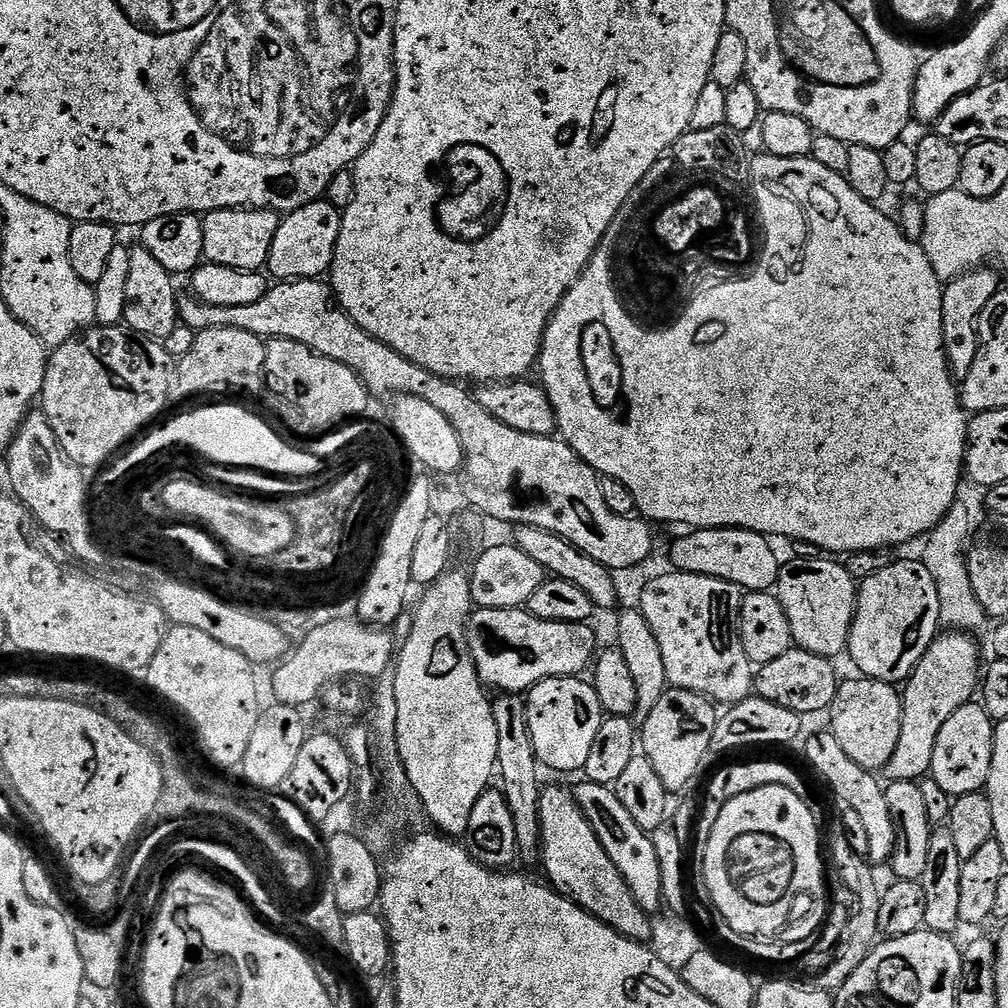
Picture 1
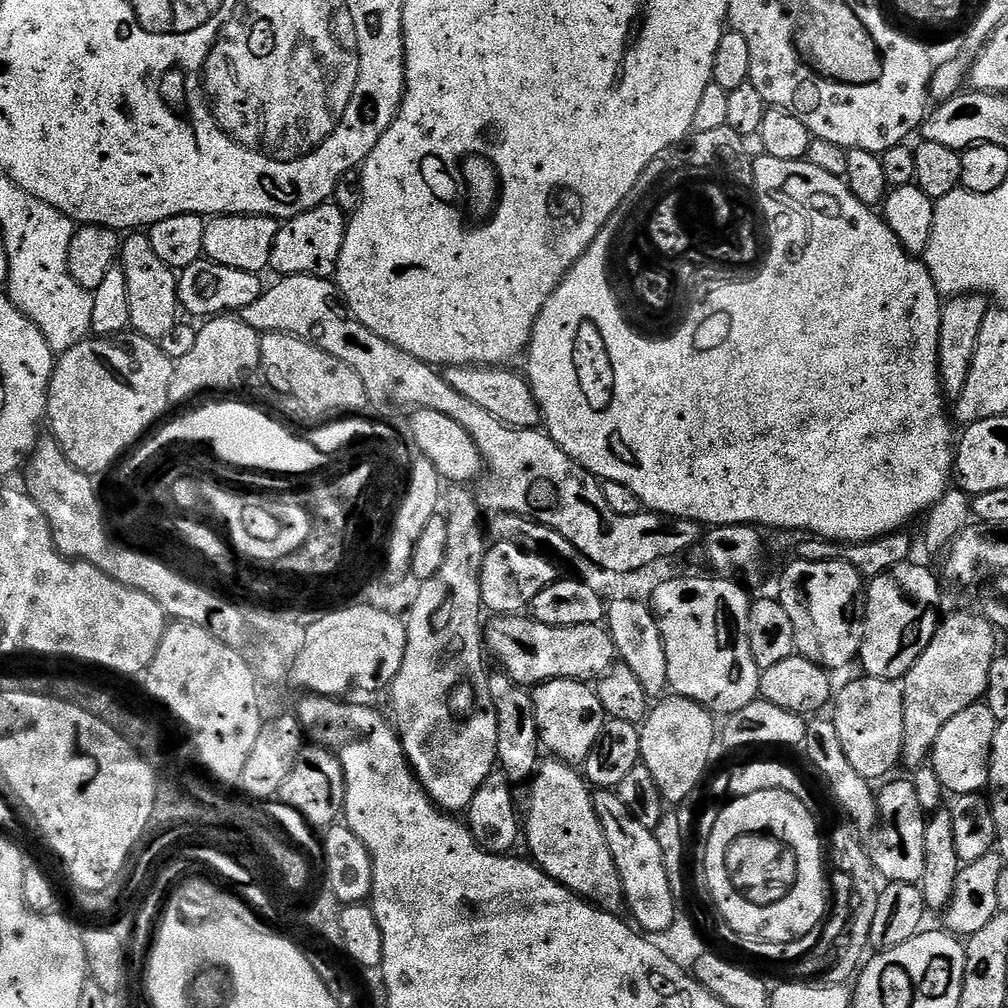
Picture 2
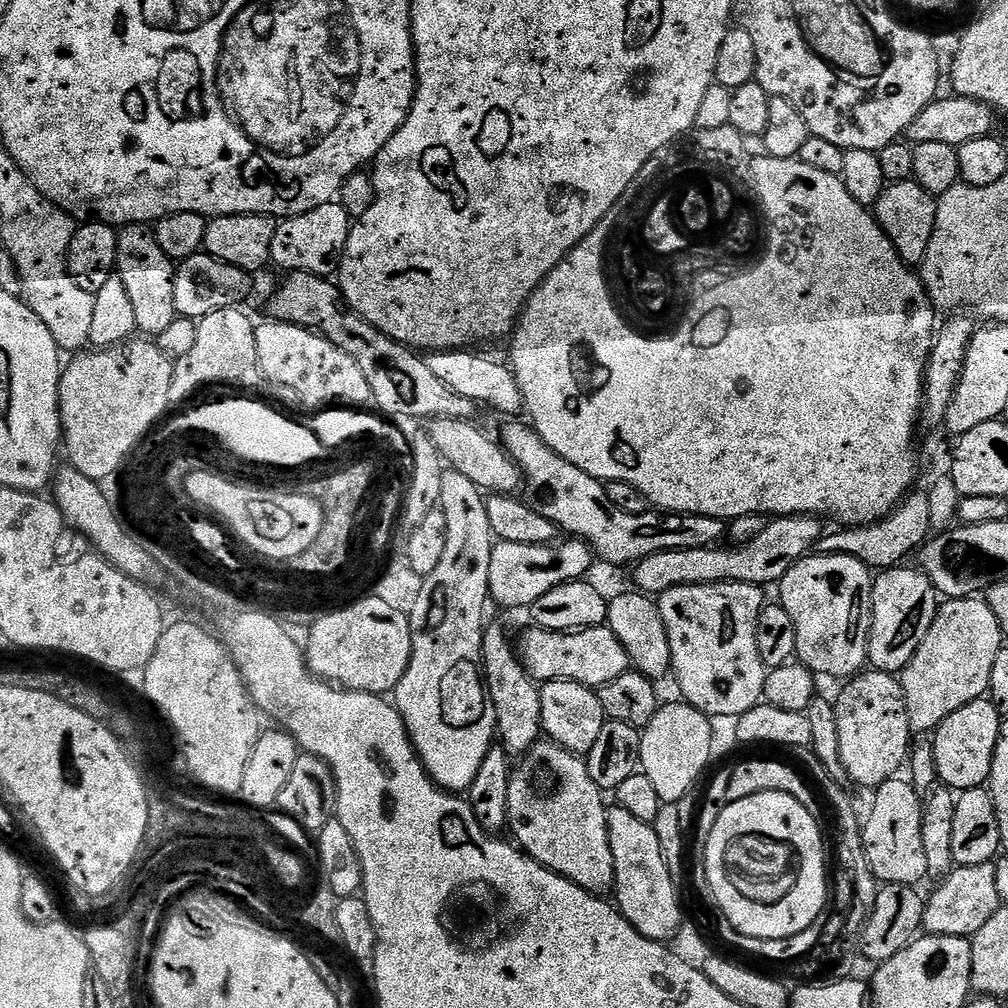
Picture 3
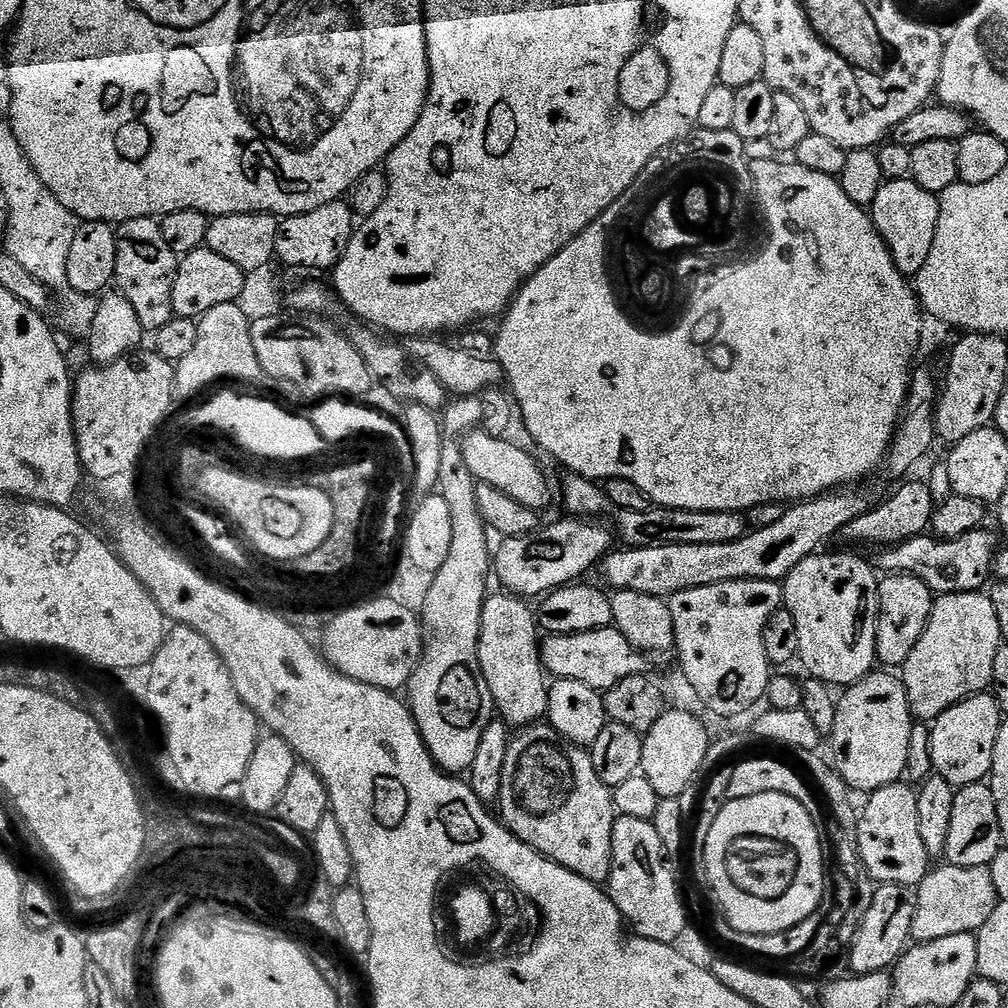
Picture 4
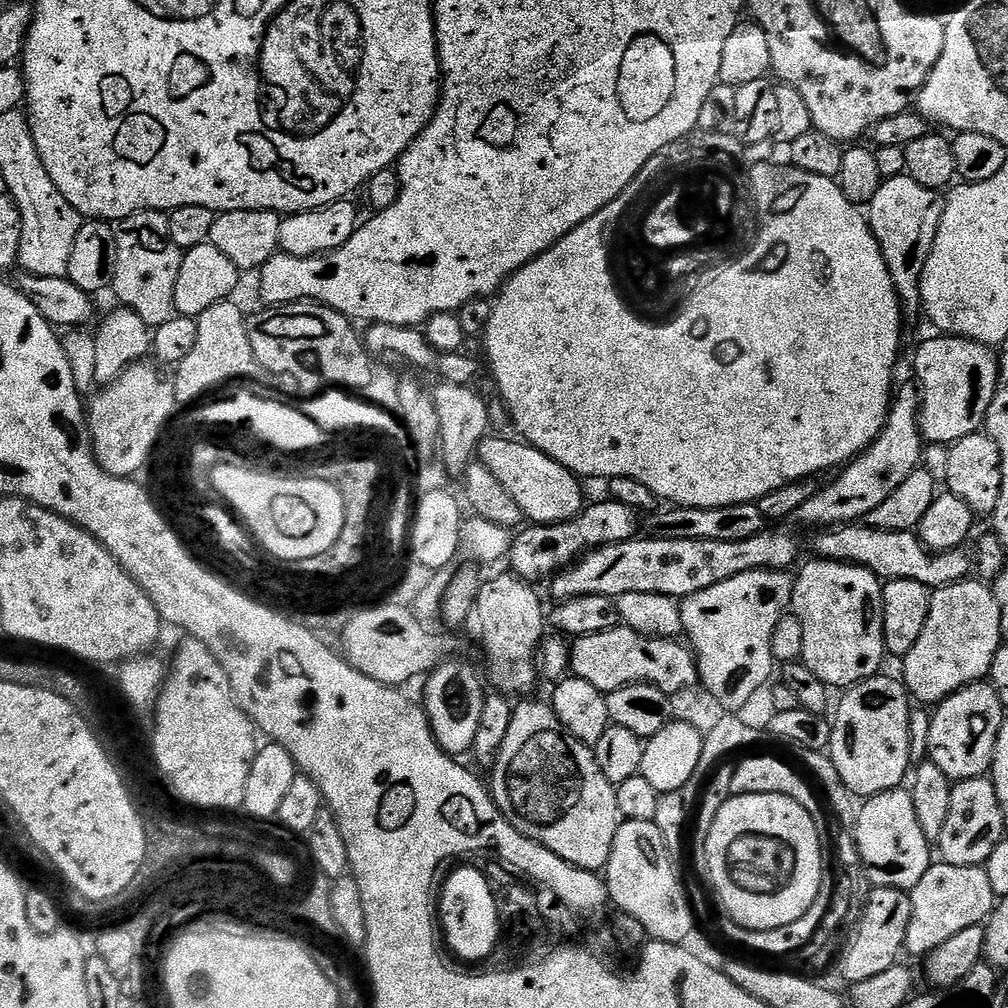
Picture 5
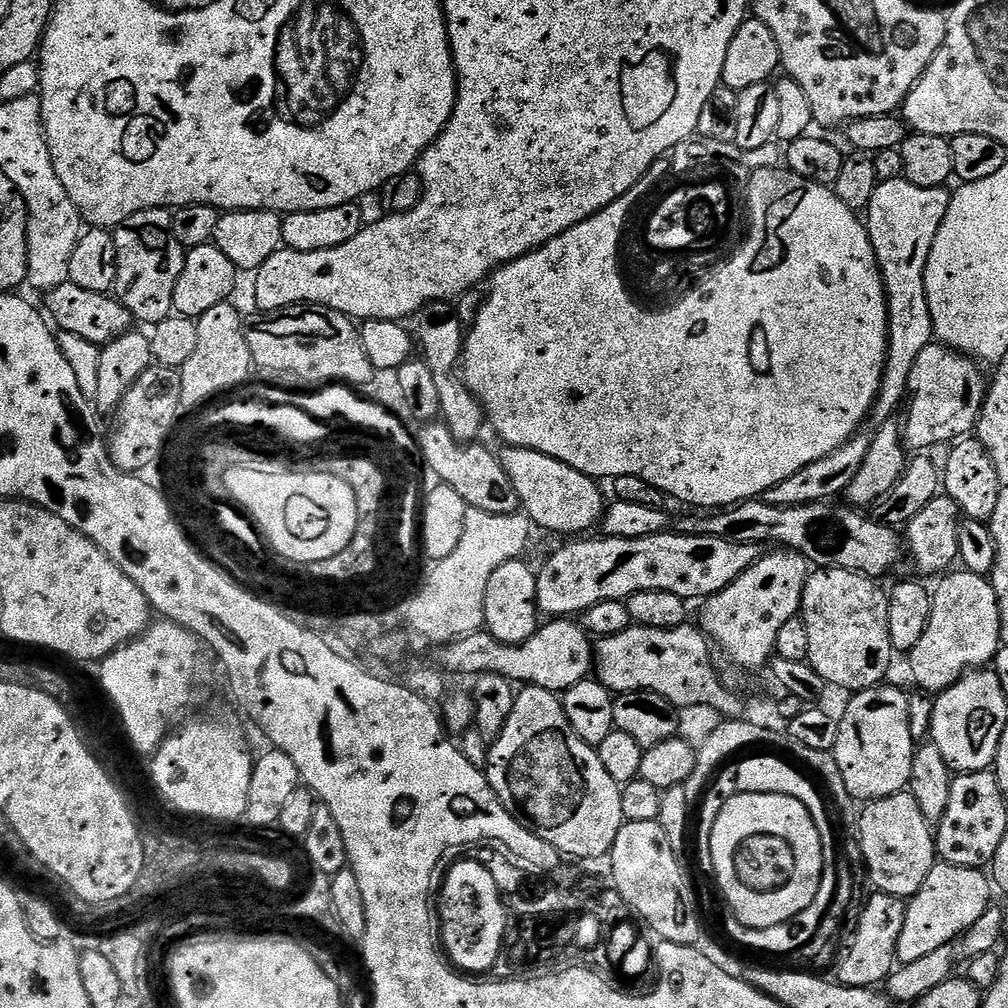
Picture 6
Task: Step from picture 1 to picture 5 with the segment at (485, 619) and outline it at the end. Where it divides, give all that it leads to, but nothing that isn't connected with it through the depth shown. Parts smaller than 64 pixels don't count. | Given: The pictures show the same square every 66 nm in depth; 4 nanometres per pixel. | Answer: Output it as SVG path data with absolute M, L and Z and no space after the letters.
M617 626L598 634L575 637L571 641L570 651L571 675L590 682L590 686L605 694L631 684L652 684L658 690L673 694L684 688L695 689L698 684L696 658L691 647L679 639L643 636L633 628Z

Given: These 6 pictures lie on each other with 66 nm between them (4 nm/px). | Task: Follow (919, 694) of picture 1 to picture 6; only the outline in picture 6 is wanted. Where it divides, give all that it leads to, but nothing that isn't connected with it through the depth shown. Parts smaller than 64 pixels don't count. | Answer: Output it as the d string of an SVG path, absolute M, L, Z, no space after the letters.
M954 570L947 573L938 583L940 583L938 588L933 591L930 622L927 623L922 638L918 640L918 645L908 653L912 678L919 685L917 687L928 694L939 694L960 680L967 671L989 665L995 659L998 648L1001 647L1000 611L991 581L973 572Z

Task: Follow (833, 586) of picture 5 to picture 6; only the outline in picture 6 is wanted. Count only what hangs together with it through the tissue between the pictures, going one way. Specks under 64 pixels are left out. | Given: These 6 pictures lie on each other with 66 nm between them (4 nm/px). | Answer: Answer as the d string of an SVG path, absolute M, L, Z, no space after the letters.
M816 568L811 573L802 590L800 616L806 622L810 637L810 654L807 663L824 679L825 685L845 688L848 694L860 692L863 688L875 688L889 679L894 649L890 642L890 622L888 621L889 593L879 588L871 576L863 576L850 570L837 568Z

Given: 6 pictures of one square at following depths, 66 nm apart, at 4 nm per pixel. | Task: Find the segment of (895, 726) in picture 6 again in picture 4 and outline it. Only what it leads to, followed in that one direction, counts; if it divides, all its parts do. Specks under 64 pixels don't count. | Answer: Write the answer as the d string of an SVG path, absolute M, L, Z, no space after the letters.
M874 670L869 676L859 680L857 684L843 689L844 697L841 695L836 701L834 730L830 733L830 740L832 740L831 763L837 774L848 784L849 789L864 792L863 794L871 794L877 792L882 786L895 784L905 775L910 734L914 725L902 680L895 675L894 677L887 676L886 673L880 671L884 670Z

